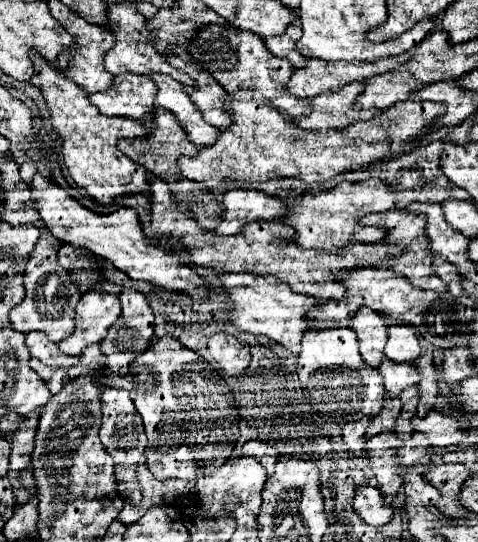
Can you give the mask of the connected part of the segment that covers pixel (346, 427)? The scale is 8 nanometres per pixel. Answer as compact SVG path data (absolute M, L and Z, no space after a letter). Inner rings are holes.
M363 417L358 421L349 421L340 424L342 430L341 439L347 445L350 453L368 451L366 439L364 438L367 427L370 424L370 417Z

